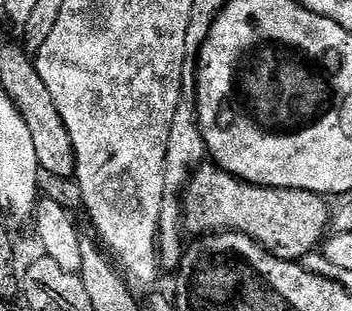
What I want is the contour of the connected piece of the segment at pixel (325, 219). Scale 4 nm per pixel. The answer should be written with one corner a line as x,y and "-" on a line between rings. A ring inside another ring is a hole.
203,164
198,170
192,171
188,185
183,195
183,226
196,236
208,236
222,232
236,232
251,236
265,250
279,256
288,262
304,260
314,253
324,243
331,230
331,206
326,199
315,192
306,190
288,190
287,188
271,188
270,186
256,186
244,182
228,174
216,164

